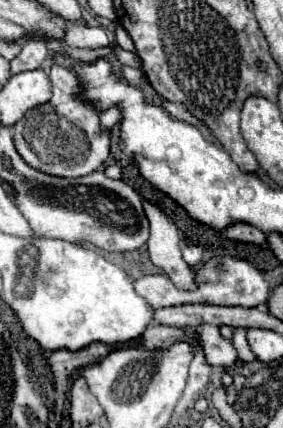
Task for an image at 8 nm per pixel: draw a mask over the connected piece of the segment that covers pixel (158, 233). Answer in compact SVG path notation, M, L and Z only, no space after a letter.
M144 200L144 212L150 220L148 250L152 262L168 274L168 278L174 282L178 290L196 290L198 284L194 282L188 264L182 260L180 236L174 222L158 206L146 200Z

